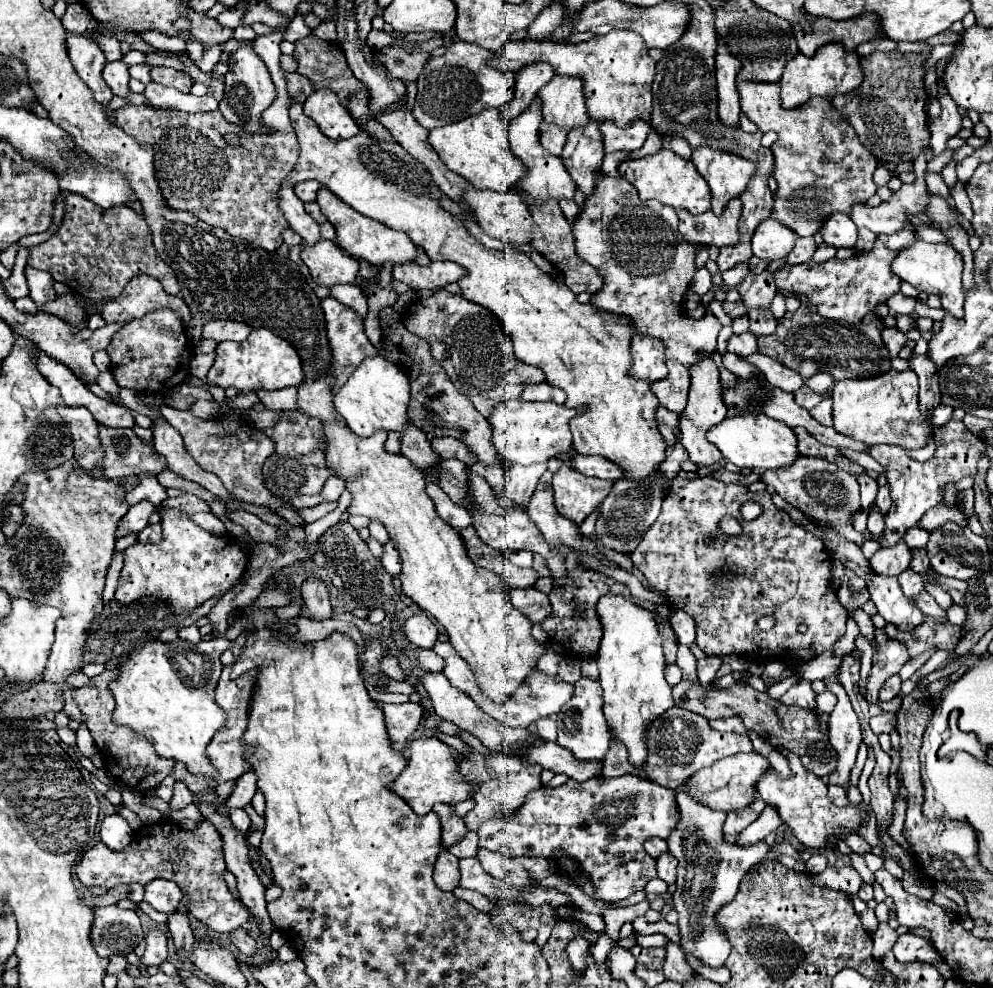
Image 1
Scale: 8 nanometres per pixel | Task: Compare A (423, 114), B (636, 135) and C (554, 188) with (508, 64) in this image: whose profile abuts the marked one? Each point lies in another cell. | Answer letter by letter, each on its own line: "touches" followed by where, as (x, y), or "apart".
A: touches (498, 68)
B: touches (627, 125)
C: apart

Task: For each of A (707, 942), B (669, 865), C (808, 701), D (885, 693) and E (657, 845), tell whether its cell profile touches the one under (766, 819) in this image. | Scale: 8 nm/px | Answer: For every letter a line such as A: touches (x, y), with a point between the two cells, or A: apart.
A: touches (748, 845)
B: apart
C: apart
D: apart
E: apart

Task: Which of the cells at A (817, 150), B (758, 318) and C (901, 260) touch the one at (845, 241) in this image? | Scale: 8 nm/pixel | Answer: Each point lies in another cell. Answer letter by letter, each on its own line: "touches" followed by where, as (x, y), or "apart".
A: touches (830, 215)
B: apart
C: apart

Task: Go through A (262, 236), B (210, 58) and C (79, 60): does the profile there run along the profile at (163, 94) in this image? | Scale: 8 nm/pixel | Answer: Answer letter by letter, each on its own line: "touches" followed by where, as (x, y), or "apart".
A: touches (181, 110)
B: apart
C: apart

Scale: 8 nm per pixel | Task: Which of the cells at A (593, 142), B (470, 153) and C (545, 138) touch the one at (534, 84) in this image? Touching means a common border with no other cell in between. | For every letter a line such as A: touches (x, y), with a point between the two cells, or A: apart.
A: apart
B: touches (502, 119)
C: apart

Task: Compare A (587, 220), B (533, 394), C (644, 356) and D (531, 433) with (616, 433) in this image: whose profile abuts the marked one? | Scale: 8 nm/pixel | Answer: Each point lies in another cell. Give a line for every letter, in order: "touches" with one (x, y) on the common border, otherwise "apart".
A: touches (615, 313)
B: touches (559, 388)
C: touches (630, 363)
D: touches (575, 417)

